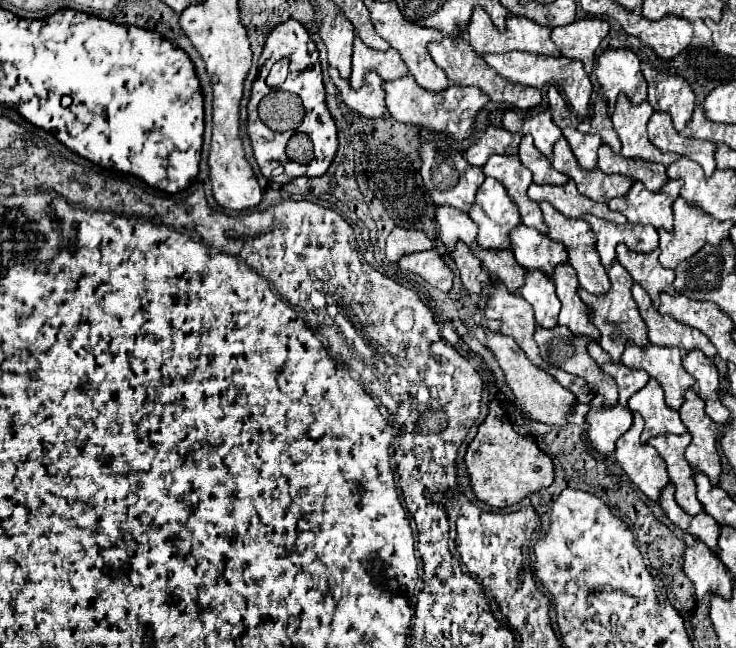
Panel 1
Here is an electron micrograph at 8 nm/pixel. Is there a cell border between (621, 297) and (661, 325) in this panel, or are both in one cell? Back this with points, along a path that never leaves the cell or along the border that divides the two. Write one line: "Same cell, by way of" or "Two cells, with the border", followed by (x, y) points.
Two cells, with the border (634, 283), (632, 295), (637, 303), (639, 314), (647, 325), (647, 336), (650, 343)

